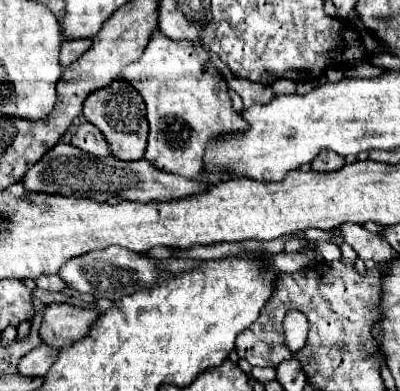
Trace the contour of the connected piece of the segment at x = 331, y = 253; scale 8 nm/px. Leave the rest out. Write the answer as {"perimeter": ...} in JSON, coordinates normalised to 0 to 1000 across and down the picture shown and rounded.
{"perimeter":[[[793,619],[790,624],[790,670],[830,670],[850,662],[853,642],[845,627],[823,619]]]}

